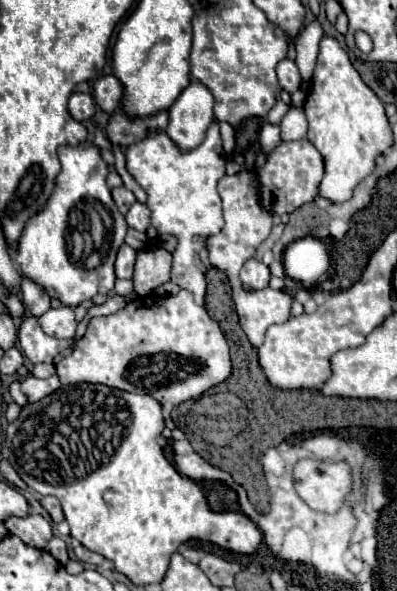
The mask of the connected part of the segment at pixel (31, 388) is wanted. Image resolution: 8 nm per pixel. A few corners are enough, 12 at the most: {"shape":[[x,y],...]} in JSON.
{"shape":[[57,375],[21,379],[21,391],[29,403],[59,389]]}

